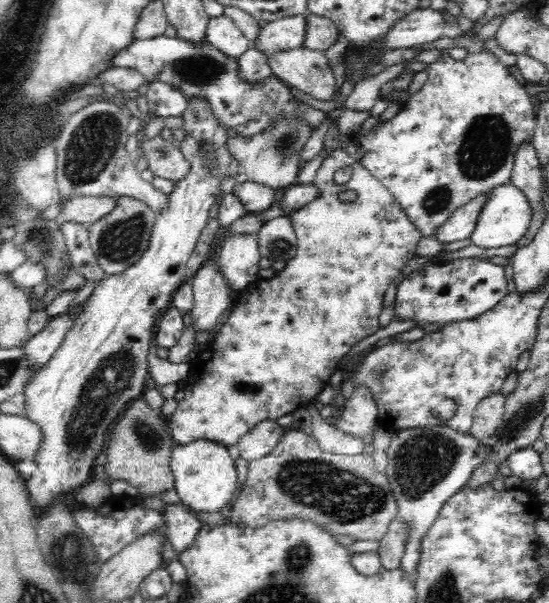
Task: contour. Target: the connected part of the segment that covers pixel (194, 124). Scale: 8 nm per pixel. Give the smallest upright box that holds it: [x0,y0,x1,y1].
[23,94,240,514]

